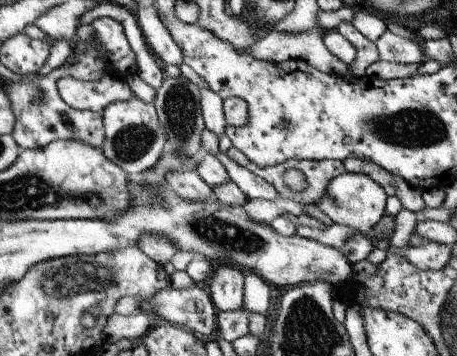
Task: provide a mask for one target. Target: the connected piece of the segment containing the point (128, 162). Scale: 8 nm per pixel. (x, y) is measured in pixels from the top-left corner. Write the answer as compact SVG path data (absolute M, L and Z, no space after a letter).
M136 96L126 102L114 102L100 114L103 127L103 144L99 150L106 160L114 162L126 176L137 178L152 168L166 147L166 134L158 122L153 104L144 104Z

